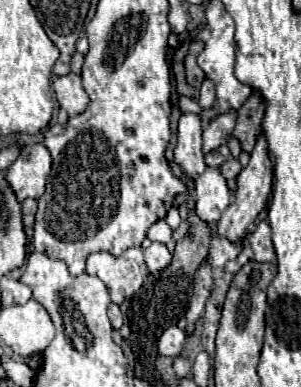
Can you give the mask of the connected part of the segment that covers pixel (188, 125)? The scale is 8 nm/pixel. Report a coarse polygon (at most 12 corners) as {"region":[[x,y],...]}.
{"region":[[201,115],[177,123],[175,161],[189,179],[205,169]]}

